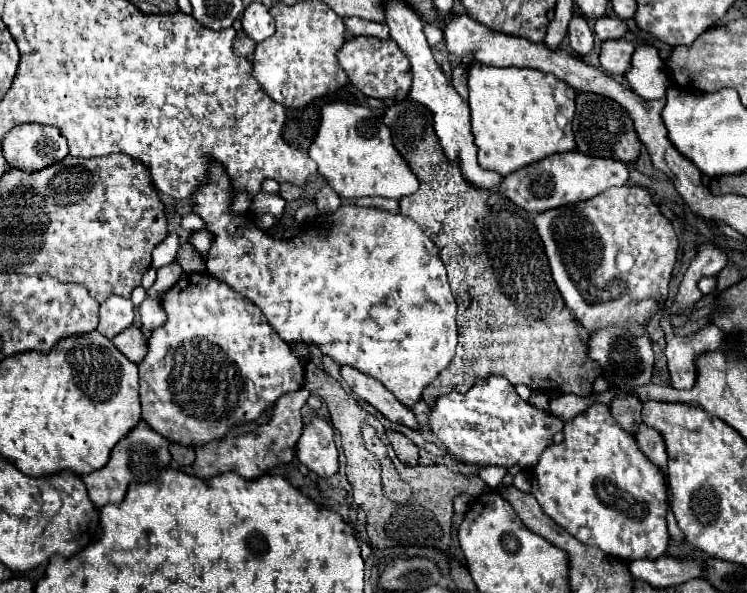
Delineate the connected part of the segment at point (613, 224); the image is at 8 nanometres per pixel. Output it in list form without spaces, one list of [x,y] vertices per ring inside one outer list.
[[[614,187],[604,193],[536,215],[550,261],[552,279],[578,323],[590,333],[612,325],[648,325],[668,299],[668,285],[678,253],[672,223],[642,187]]]

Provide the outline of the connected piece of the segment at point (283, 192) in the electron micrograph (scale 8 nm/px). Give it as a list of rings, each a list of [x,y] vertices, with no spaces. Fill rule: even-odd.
[[[280,185],[280,197],[286,199],[288,203],[300,201],[302,199],[302,189],[296,185]]]

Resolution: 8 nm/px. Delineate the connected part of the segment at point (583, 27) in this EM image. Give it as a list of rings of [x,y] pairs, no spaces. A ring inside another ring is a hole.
[[[574,15],[568,27],[568,39],[570,39],[570,47],[574,49],[576,55],[588,55],[594,47],[594,33],[590,31],[588,23],[584,17]]]

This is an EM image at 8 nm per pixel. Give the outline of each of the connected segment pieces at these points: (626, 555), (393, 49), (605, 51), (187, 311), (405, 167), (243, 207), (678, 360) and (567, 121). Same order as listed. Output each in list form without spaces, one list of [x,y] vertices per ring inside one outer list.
[[[592,405],[564,425],[564,441],[544,449],[532,471],[532,495],[542,511],[578,541],[598,547],[626,563],[636,559],[656,559],[668,547],[668,487],[662,469],[652,463],[638,447],[634,433],[626,431],[610,413],[608,405]]]
[[[350,37],[336,53],[338,65],[348,75],[348,81],[354,89],[362,91],[366,97],[376,99],[396,99],[402,101],[408,97],[412,77],[410,77],[410,61],[398,49],[394,39],[376,39],[376,37]]]
[[[626,39],[602,41],[602,45],[600,45],[600,65],[612,75],[622,75],[630,67],[632,53],[634,53],[634,45],[628,43]]]
[[[184,273],[174,287],[162,295],[166,323],[152,331],[148,353],[140,361],[142,419],[172,443],[204,445],[222,439],[230,427],[254,421],[284,393],[304,387],[304,369],[290,345],[270,327],[262,311],[244,295],[208,273]]]
[[[333,101],[324,104],[320,113],[320,129],[308,153],[318,163],[318,173],[340,197],[402,199],[418,191],[418,177],[392,145],[390,129],[382,123],[382,119],[374,117],[368,107]]]
[[[238,193],[236,197],[234,197],[234,201],[232,201],[232,211],[234,213],[244,213],[244,211],[248,211],[248,207],[250,207],[250,197],[246,195],[246,193]]]
[[[708,325],[692,335],[678,337],[666,335],[666,357],[668,357],[668,385],[674,389],[692,389],[696,381],[694,359],[700,353],[714,351],[722,345],[724,333],[716,325]]]
[[[472,65],[468,69],[468,91],[472,135],[482,169],[510,175],[554,153],[576,149],[572,133],[576,91],[556,75],[538,69]]]

